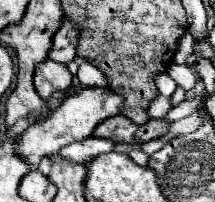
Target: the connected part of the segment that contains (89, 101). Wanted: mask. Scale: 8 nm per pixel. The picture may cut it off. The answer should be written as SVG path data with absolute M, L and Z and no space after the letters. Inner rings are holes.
M83 88L81 92L67 96L63 100L63 104L47 116L47 120L39 120L39 124L31 124L27 128L27 132L19 138L17 150L29 162L31 168L37 168L39 160L43 156L47 156L51 152L59 152L63 146L67 146L75 140L89 138L93 134L93 130L97 128L97 124L101 124L101 120L105 120L105 118L119 114L121 106L123 106L123 96L115 94L109 88Z

